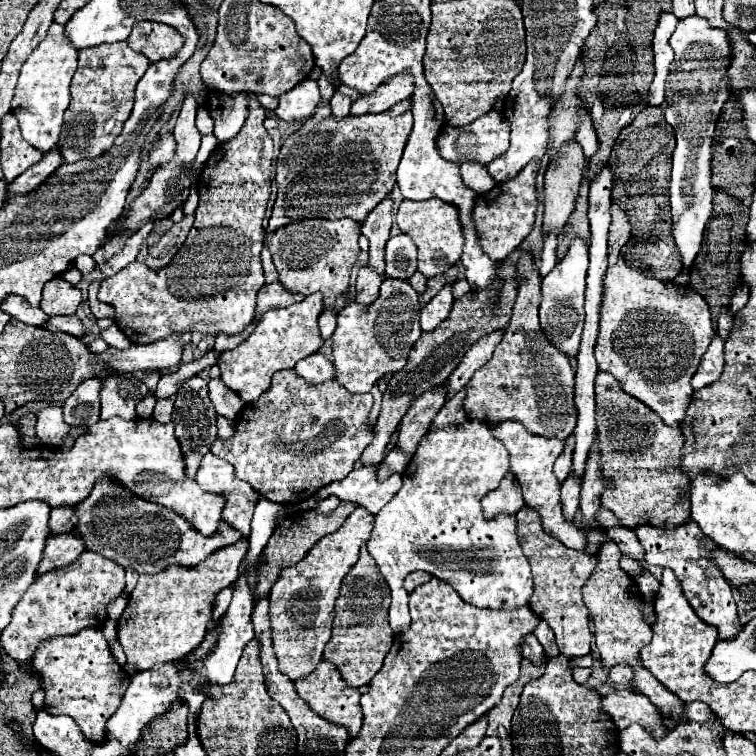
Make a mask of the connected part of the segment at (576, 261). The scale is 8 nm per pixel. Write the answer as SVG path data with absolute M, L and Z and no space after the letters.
M574 239L566 255L558 265L542 279L542 303L540 303L540 323L548 339L560 347L568 357L578 353L580 333L584 327L584 289L588 271L588 243L584 239Z

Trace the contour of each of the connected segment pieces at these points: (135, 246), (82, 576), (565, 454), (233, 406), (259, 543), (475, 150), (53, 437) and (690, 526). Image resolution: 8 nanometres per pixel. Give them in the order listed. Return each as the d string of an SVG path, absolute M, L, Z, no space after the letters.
M155 222L146 223L136 235L132 235L132 237L126 241L126 245L124 245L110 261L96 263L96 267L102 271L104 277L112 277L114 273L118 273L120 269L124 269L128 263L132 263L132 261L136 259L136 255L140 253L140 249L142 249L142 245L144 245L144 241L146 241L148 233L152 231L154 224Z
M84 551L68 567L48 571L30 585L20 603L14 607L10 625L2 631L2 645L12 659L28 663L44 639L74 635L84 627L102 627L106 621L106 605L122 591L124 567L104 559L102 555Z
M572 435L566 439L566 447L562 451L562 455L556 459L554 463L554 475L560 479L560 483L570 475L572 471L572 451L574 451L574 439Z
M210 379L208 387L210 387L210 401L214 403L218 415L224 415L226 419L234 421L238 417L240 409L244 407L244 401L234 391L230 391L222 383L222 379Z
M260 499L256 509L254 509L254 519L252 519L252 533L248 537L250 541L250 549L248 549L248 569L252 567L252 563L256 561L256 557L262 553L262 549L266 547L272 531L276 529L276 513L284 513L284 509L290 509L286 505L278 505L274 501L268 499Z
M490 111L464 127L444 127L438 137L442 157L454 163L464 163L464 161L490 163L492 159L504 155L504 151L508 149L508 143L510 143L510 127L506 117L500 111Z
M48 407L36 413L36 435L42 443L58 445L64 439L76 439L84 435L86 427L68 427L62 419L62 407Z
M688 519L682 527L676 527L674 531L656 529L650 523L640 523L640 527L636 527L634 533L640 545L644 547L644 561L648 565L660 565L672 569L678 581L682 583L684 595L692 605L692 609L696 611L696 615L704 623L716 627L720 639L734 639L740 633L740 627L744 625L738 621L736 603L732 599L732 587L724 579L722 571L714 561L712 551L716 549L716 543L712 543L712 539L708 539L708 535L704 535L704 531L700 531L696 523L692 523L692 519Z

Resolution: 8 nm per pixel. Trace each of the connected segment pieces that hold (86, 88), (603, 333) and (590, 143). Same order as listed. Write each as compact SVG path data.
M126 41L100 43L96 47L80 49L80 65L72 79L72 101L64 115L64 127L56 149L62 153L64 163L92 159L112 147L120 135L124 121L132 113L134 89L142 79L150 61L128 47Z
M620 259L614 267L608 267L604 277L604 299L600 311L600 333L596 343L596 361L600 371L614 375L622 389L648 405L670 427L680 427L686 409L692 399L690 379L698 369L702 355L706 353L714 335L708 303L688 285L674 285L672 281L646 279L638 271L626 267Z
M580 113L580 123L576 129L576 139L584 149L584 155L590 159L598 151L598 137L588 113Z

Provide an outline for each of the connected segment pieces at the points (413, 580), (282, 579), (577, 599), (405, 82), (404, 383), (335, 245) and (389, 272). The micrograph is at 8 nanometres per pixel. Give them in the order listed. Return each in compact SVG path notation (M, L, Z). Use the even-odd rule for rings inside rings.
M414 571L414 573L410 573L410 575L406 577L404 587L406 587L406 591L408 591L408 593L412 593L418 585L428 583L430 579L432 579L432 575L428 575L428 573L424 573L424 571Z
M356 507L344 525L322 537L300 563L280 571L278 581L270 591L272 641L280 671L292 681L310 675L322 661L322 649L332 635L334 601L340 595L344 575L348 575L360 557L360 547L370 539L372 523L374 515L364 507Z
M522 507L516 513L516 519L520 545L530 561L534 575L534 595L530 599L532 611L536 611L536 615L540 615L540 619L544 619L550 625L562 655L566 655L568 659L588 655L592 631L588 625L588 609L582 601L582 587L596 567L596 555L588 551L568 549L558 539L550 537L542 529L540 515L536 515L536 511L532 511L530 507Z
M402 71L400 75L394 75L394 79L384 81L378 91L372 95L360 95L350 109L350 115L364 115L364 113L382 113L390 109L392 105L408 99L412 95L414 79L408 75L408 71Z
M516 249L512 255L508 255L508 259L500 261L496 267L496 273L500 275L500 281L504 283L504 287L496 293L496 291L470 291L464 297L454 301L454 307L448 315L448 319L444 319L434 331L430 333L422 333L420 339L414 343L406 365L394 373L394 377L390 379L384 397L382 397L382 411L380 417L374 425L374 441L370 443L370 447L362 453L362 463L366 467L378 467L380 461L386 455L386 445L392 437L392 433L396 431L400 419L404 417L404 413L408 411L408 407L412 405L412 401L422 395L424 391L442 385L448 375L458 367L460 359L466 355L468 347L472 347L480 337L498 331L498 329L506 329L508 321L510 321L510 311L512 305L516 301L518 295L518 287L520 287L520 279L516 275L516 261L520 259L520 255L524 253L524 249Z
M306 219L278 229L268 235L268 247L280 275L280 283L290 293L322 293L326 309L342 309L346 305L346 291L350 283L350 269L358 261L360 223L352 219Z
M408 235L390 237L386 243L386 277L410 279L416 273L416 245Z

